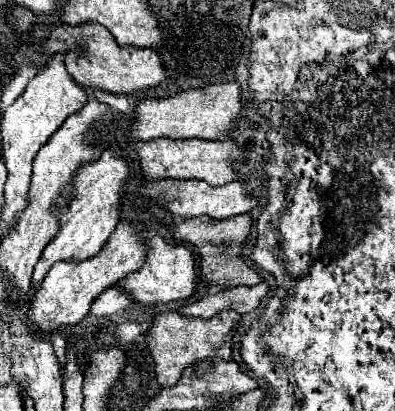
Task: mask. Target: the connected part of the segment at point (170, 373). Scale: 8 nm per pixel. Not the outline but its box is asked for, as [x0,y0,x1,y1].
[146,311,242,387]

